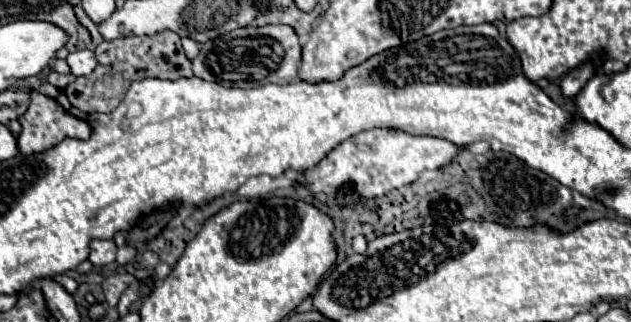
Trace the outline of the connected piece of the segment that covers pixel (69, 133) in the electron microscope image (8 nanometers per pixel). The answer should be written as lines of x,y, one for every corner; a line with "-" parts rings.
29,90
29,94
31,94
29,108
25,110
23,116
17,118
23,128
17,138
17,146
19,146
21,154
39,154
43,150
49,150
51,146
57,146
59,142
63,142
63,138
89,138
91,136
89,122
75,118
59,102
55,102
53,98
41,94
37,90

